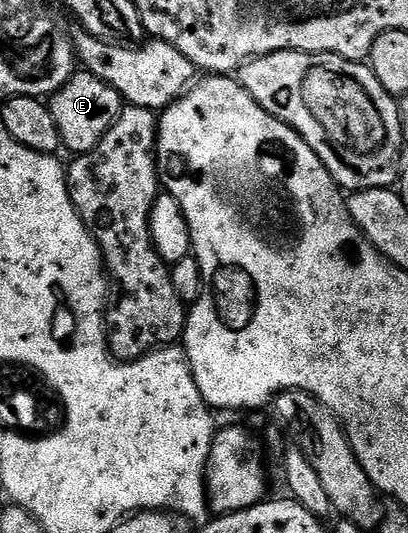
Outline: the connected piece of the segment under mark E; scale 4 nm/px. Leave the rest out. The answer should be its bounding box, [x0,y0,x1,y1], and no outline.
[50,69,126,156]

